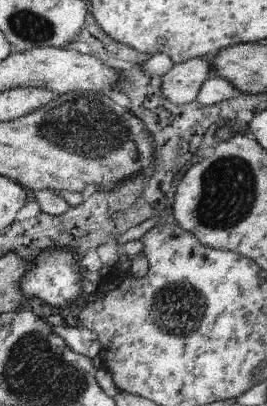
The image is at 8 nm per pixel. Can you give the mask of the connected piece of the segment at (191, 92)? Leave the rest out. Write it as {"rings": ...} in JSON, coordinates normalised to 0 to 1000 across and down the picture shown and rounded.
{"rings":[[[730,143],[685,158],[648,158],[625,172],[625,182],[603,187],[596,227],[648,261],[715,256],[738,241],[738,227],[768,202],[768,187],[783,172],[790,163],[775,143]]]}

